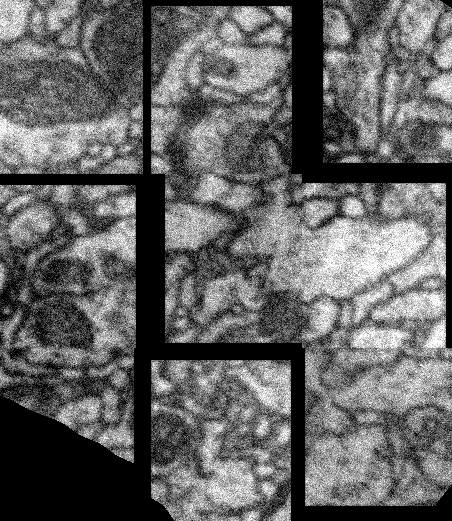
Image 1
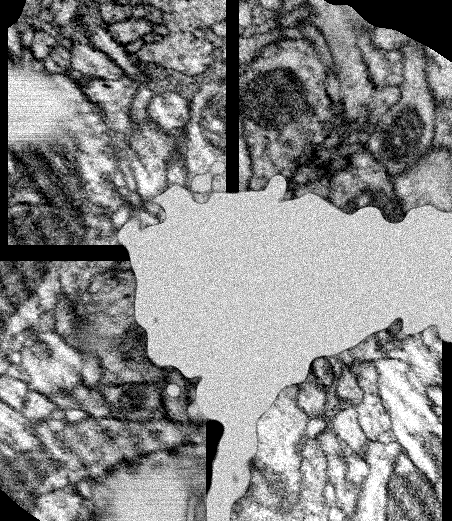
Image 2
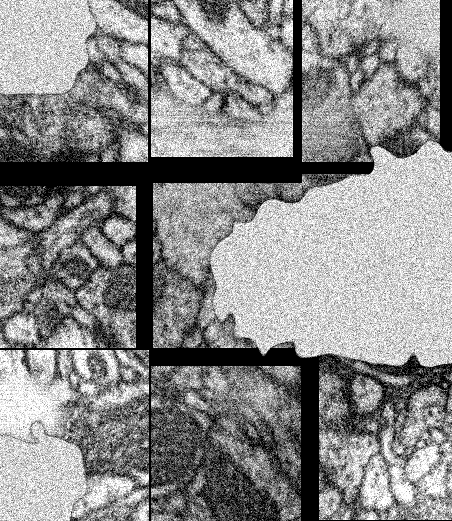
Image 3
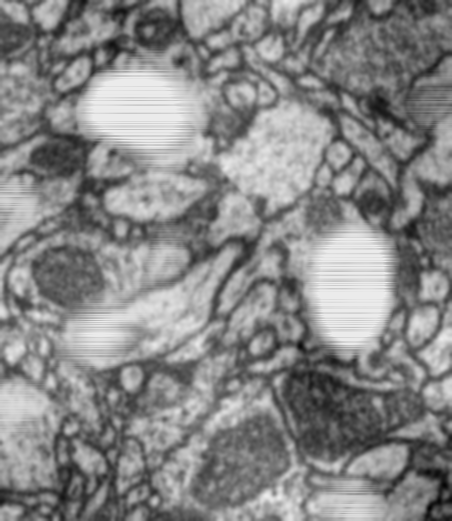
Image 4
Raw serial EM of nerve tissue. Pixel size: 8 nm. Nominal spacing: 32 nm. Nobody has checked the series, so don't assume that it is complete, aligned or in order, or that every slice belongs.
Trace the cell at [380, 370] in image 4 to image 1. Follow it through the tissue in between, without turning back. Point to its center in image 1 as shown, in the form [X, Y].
[243, 68]

